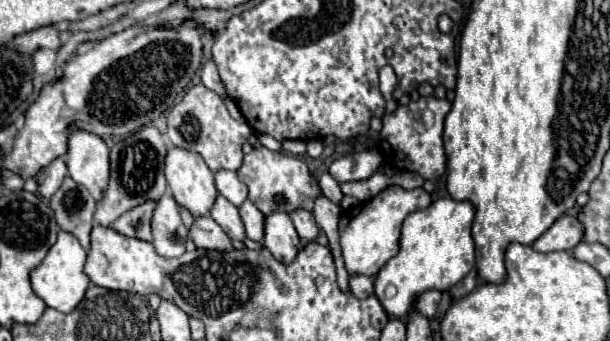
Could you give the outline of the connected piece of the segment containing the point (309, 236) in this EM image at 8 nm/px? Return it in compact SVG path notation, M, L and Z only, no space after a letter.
M298 210L296 214L290 214L290 218L292 218L294 228L296 228L296 232L298 232L298 236L300 236L302 240L314 242L314 240L318 238L320 228L318 228L312 212L308 212L308 210Z

